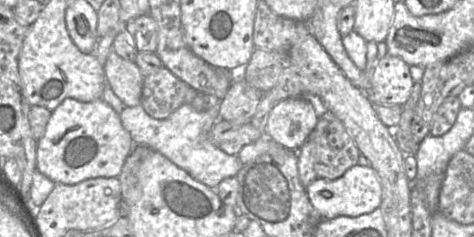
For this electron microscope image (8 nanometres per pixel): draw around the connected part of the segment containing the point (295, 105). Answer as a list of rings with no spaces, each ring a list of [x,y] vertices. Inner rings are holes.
[[[302,97],[278,101],[271,109],[264,134],[291,150],[298,150],[315,129],[320,116]]]

